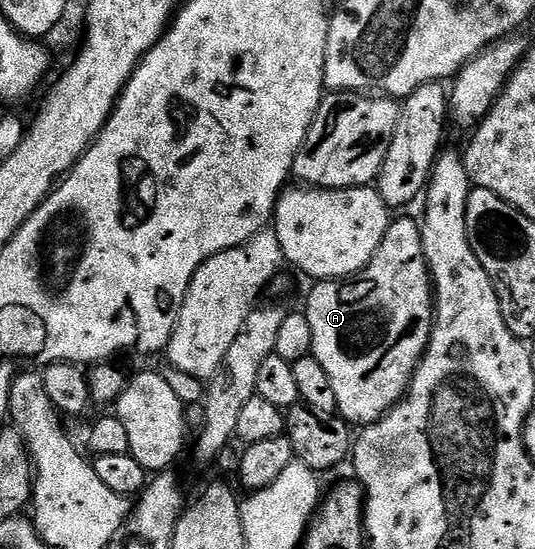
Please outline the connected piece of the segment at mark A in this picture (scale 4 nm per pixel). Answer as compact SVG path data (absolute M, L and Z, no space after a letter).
M394 219L373 260L362 272L343 280L323 280L312 286L309 301L303 305L307 322L311 322L311 355L327 370L327 378L331 378L341 419L353 426L374 424L405 395L433 329L433 281L421 249L418 221Z

